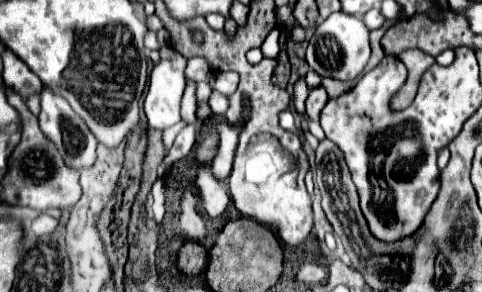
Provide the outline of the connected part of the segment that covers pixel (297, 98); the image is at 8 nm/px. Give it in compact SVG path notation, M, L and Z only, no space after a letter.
M300 78L294 84L294 93L292 96L293 105L295 107L295 111L298 115L302 115L303 119L307 119L307 115L305 112L305 100L308 91L308 86L305 82L304 78Z

